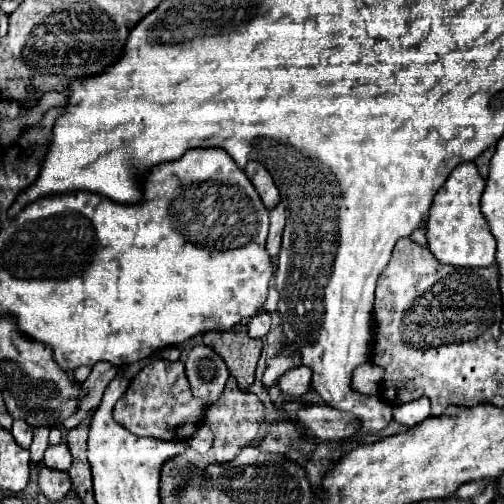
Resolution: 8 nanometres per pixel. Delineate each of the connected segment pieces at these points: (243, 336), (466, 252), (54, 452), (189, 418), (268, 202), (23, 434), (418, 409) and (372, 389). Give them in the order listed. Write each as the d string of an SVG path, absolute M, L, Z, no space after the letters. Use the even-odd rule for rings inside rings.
M237 324L225 332L205 332L203 342L225 360L229 372L237 378L241 390L249 390L255 380L255 366L261 354L261 340L247 334L245 324Z
M473 162L459 164L447 178L447 184L435 194L431 212L425 224L427 246L441 264L481 268L495 264L495 238L489 232L487 220L481 212L481 194L485 180Z
M57 444L57 446L49 446L45 450L45 460L43 464L51 470L61 470L67 472L71 466L71 452L67 448L67 444Z
M155 360L133 378L127 392L117 400L113 418L135 436L153 436L159 440L181 442L195 434L203 420L205 408L205 400L191 396L183 362Z
M249 162L245 166L245 172L249 176L249 180L253 182L253 186L257 188L263 204L267 210L275 208L279 204L279 190L271 178L271 174L267 172L267 168L261 162Z
M15 420L15 422L13 422L13 428L11 428L11 434L13 434L15 442L17 442L21 448L29 448L29 446L31 446L33 430L29 428L29 424L25 424L25 420Z
M419 398L419 400L413 400L409 404L401 404L401 406L393 408L393 418L399 424L405 424L409 428L421 424L429 416L431 416L431 412L429 412L429 398Z
M367 362L355 368L353 372L353 390L363 394L363 396L371 396L371 394L379 394L381 388L381 376L383 376L383 368Z

